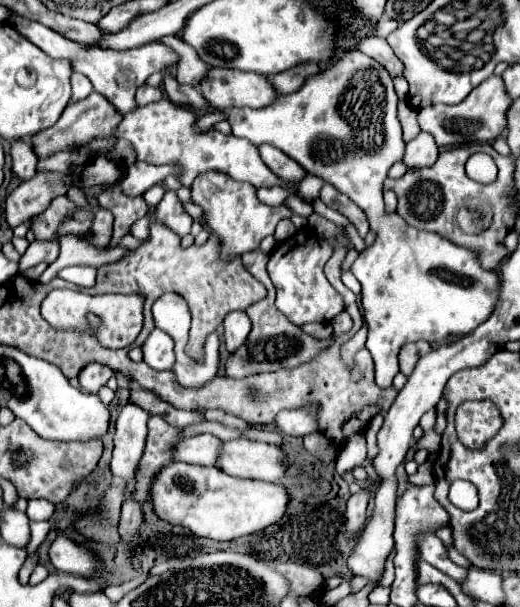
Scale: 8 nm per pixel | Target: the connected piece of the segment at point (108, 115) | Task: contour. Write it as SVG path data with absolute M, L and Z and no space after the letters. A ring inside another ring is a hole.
M91 92L89 98L77 102L77 104L69 104L59 122L55 122L51 128L35 134L31 140L33 140L33 148L35 148L35 154L39 158L45 158L53 152L59 152L59 150L73 150L73 148L79 148L83 144L87 144L89 140L93 138L105 138L105 136L111 136L117 128L117 124L121 122L121 114L117 112L117 108L101 94L97 92Z

